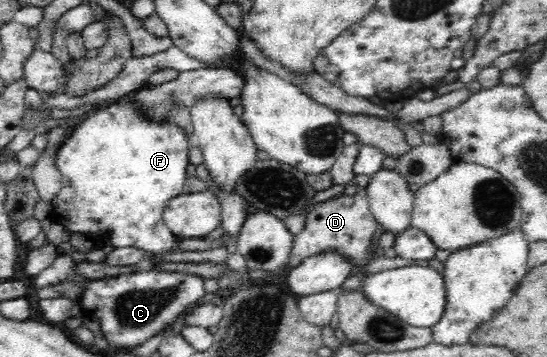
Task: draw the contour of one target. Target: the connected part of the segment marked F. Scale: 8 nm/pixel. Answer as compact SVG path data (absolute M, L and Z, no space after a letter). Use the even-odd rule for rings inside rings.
M122 98L121 100L112 100L108 103L104 103L98 108L93 109L87 113L82 119L75 124L71 129L63 144L59 147L56 154L55 163L57 164L57 169L61 173L61 188L59 192L55 195L53 200L50 200L52 211L48 216L48 219L56 222L57 224L62 224L70 233L81 232L85 236L98 241L99 243L112 244L114 248L125 248L125 247L135 247L138 250L145 252L155 252L155 254L167 252L167 251L177 251L177 236L171 232L171 229L165 224L163 218L164 208L167 203L179 196L184 192L183 187L186 183L187 178L187 166L189 166L189 144L193 139L189 138L187 132L179 124L175 124L170 120L165 118L165 120L159 120L157 122L151 122L147 120L138 108L130 102L127 98Z

